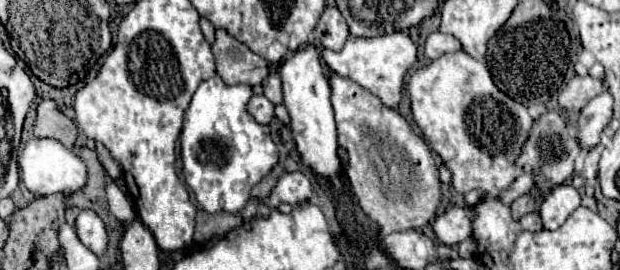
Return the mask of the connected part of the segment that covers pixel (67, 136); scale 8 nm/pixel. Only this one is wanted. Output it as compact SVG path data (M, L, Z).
M43 99L37 105L37 121L33 129L35 137L53 137L61 141L67 149L73 149L73 143L77 139L77 127L75 123L63 115L55 101Z

